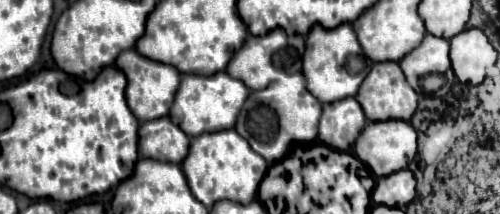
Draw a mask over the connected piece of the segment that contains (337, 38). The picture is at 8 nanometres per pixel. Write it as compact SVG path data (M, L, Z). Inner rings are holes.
M342 23L334 29L322 29L320 25L312 27L306 37L302 73L306 77L306 87L310 89L310 93L314 93L314 97L318 97L318 101L330 103L342 97L354 97L368 71L370 61L366 55L362 55L362 47L358 45L350 23Z

